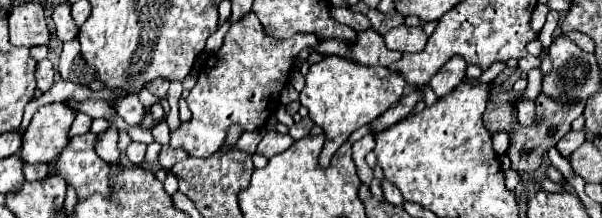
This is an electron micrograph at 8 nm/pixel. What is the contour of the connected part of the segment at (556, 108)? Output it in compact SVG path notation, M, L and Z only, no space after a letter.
M538 95L536 97L536 113L538 113L538 121L534 125L518 125L512 135L510 135L510 149L508 149L508 157L512 161L512 171L516 171L518 175L524 173L534 173L542 167L542 157L544 157L544 149L550 149L556 145L556 141L560 141L568 131L570 131L570 123L580 117L584 111L582 103L576 105L562 105L560 101L552 101L546 95Z

